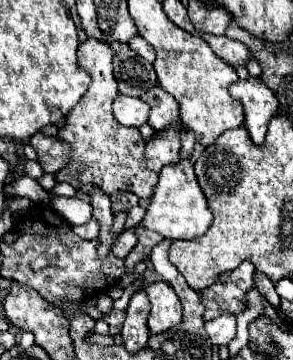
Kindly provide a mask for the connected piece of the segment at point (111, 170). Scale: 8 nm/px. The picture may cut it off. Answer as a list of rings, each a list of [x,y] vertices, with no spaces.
[[[89,38],[77,50],[77,64],[85,72],[89,72],[91,84],[83,100],[75,106],[75,110],[67,114],[65,126],[59,128],[57,132],[57,138],[71,146],[71,154],[69,154],[69,164],[65,164],[59,170],[59,174],[55,174],[55,180],[67,182],[75,190],[81,190],[85,194],[91,194],[93,188],[99,188],[107,196],[111,196],[117,190],[127,190],[139,198],[149,198],[153,194],[157,174],[149,170],[147,164],[143,162],[145,140],[141,138],[139,130],[121,126],[113,118],[111,104],[119,96],[119,90],[115,86],[111,58],[113,58],[113,50],[103,40],[91,42]]]

